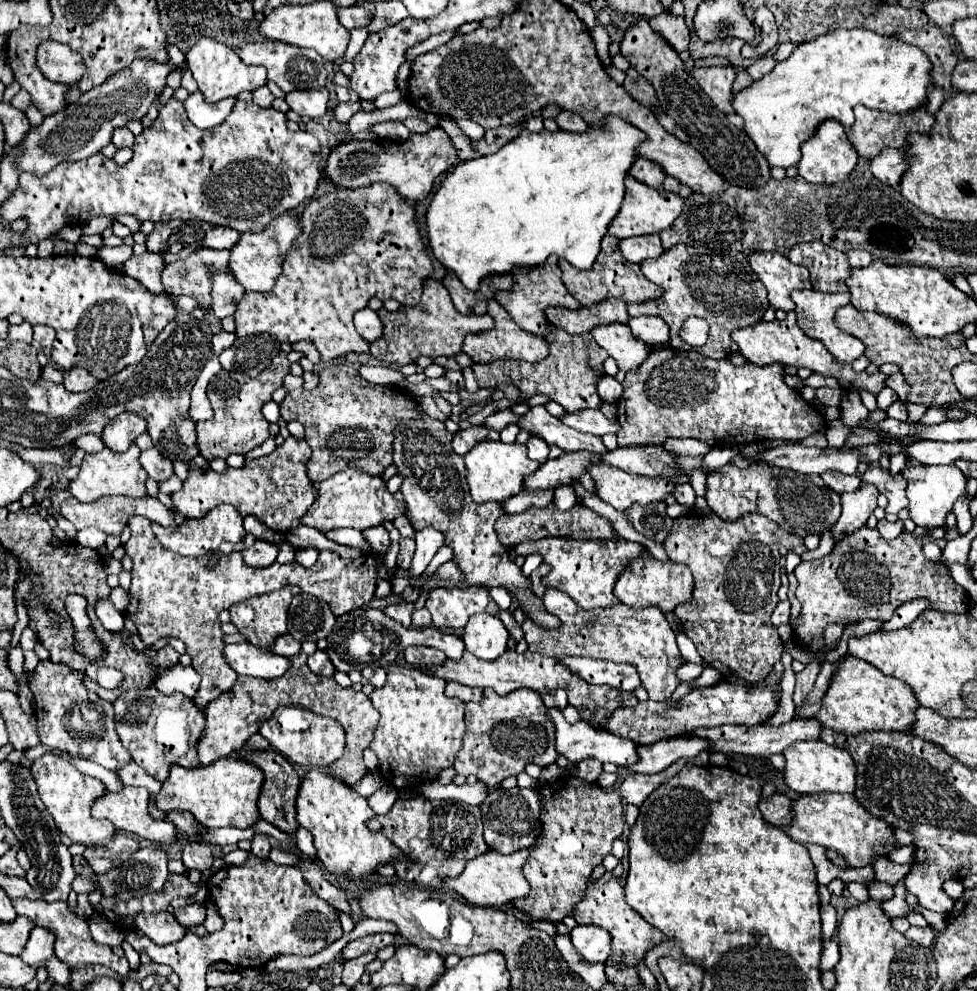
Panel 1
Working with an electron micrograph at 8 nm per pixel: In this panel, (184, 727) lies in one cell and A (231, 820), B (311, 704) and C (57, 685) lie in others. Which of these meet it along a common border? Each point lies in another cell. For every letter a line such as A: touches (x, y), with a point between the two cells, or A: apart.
A: touches (180, 765)
B: touches (199, 736)
C: touches (118, 734)

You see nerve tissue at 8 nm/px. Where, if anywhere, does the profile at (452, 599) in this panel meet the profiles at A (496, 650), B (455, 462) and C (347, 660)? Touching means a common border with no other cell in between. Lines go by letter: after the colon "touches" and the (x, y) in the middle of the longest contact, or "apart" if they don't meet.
A: touches (488, 613)
B: touches (474, 585)
C: touches (444, 629)

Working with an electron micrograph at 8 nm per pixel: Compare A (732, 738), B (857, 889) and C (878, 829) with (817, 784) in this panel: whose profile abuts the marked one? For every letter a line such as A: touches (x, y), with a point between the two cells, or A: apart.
A: touches (799, 741)
B: apart
C: touches (826, 792)

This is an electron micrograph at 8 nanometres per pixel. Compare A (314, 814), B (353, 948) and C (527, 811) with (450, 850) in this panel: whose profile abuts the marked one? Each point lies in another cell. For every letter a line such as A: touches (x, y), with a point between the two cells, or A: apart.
A: touches (392, 845)
B: apart
C: touches (483, 828)

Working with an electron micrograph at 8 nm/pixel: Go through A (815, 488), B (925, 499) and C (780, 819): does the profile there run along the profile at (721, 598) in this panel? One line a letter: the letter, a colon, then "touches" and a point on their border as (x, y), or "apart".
A: touches (763, 516)
B: apart
C: apart

